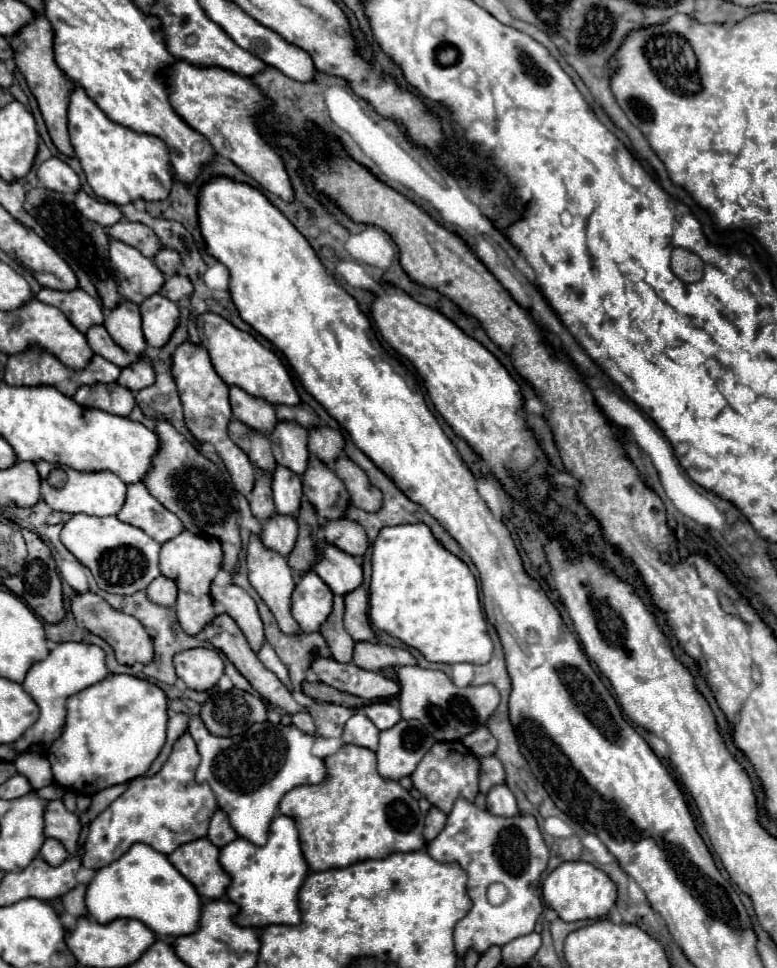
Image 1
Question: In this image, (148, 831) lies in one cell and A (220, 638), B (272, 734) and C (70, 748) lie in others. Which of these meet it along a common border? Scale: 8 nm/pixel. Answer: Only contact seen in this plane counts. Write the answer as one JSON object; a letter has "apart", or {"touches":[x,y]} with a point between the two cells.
{"A":"apart","B":{"touches":[198,766]},"C":{"touches":[136,776]}}

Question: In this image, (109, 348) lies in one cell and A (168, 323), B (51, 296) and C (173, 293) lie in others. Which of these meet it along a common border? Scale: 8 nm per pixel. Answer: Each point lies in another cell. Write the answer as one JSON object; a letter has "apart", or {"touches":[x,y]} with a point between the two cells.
{"A":"apart","B":{"touches":[91,326]},"C":"apart"}

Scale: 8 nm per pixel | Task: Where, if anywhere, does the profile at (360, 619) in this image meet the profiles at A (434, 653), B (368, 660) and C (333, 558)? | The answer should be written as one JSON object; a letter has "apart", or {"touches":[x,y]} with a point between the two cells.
{"A":{"touches":[368,609]},"B":{"touches":[367,641]},"C":{"touches":[352,590]}}

